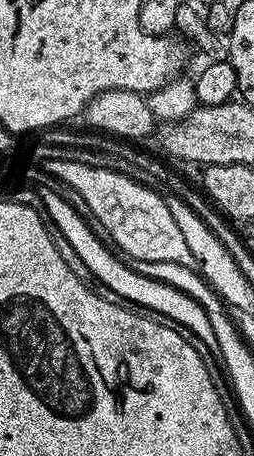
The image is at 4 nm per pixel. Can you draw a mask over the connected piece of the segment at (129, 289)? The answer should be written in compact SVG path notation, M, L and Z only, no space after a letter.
M57 193L51 195L51 209L49 211L51 222L57 225L57 229L61 229L61 233L67 231L65 241L69 241L69 245L73 245L73 249L77 249L81 261L85 262L85 265L105 285L109 286L109 289L113 289L115 293L124 299L124 302L156 316L170 317L173 321L177 321L180 328L183 328L186 332L191 331L200 334L200 338L204 339L205 343L209 341L209 329L212 325L209 323L208 314L205 313L204 307L199 302L175 286L153 280L150 274L139 272L132 267L124 268L120 266L114 259L111 259L109 254L103 251L103 247L99 247L99 243L95 243L93 233L83 231L85 221L79 223L81 217L75 219L77 213L75 211L67 211L67 207L63 207L63 202L59 203L59 197L55 199L56 195Z

